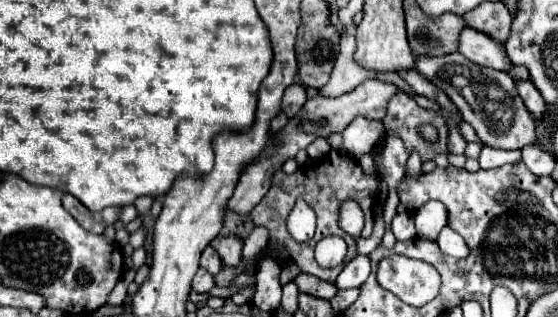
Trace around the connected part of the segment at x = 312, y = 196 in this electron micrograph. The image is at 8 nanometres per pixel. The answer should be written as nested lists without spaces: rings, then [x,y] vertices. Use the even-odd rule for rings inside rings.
[[[330,151],[324,159],[312,163],[312,165],[306,165],[304,169],[292,173],[290,177],[274,177],[274,179],[272,179],[272,187],[270,187],[270,191],[266,193],[262,205],[258,203],[258,205],[252,209],[250,215],[252,215],[252,219],[254,219],[254,225],[264,225],[264,227],[268,227],[270,239],[282,243],[282,245],[290,251],[290,257],[298,263],[298,267],[300,267],[304,273],[310,273],[310,275],[314,275],[314,277],[318,277],[318,279],[324,279],[324,281],[334,283],[336,277],[338,277],[338,273],[342,271],[342,267],[344,267],[352,257],[356,257],[356,241],[354,241],[348,233],[344,233],[344,231],[340,229],[340,225],[338,225],[338,209],[340,209],[340,203],[342,203],[344,199],[348,199],[348,197],[356,199],[356,201],[360,203],[364,215],[366,215],[366,223],[370,225],[370,223],[374,223],[374,211],[372,211],[372,207],[374,207],[374,197],[376,197],[376,193],[372,193],[372,191],[376,191],[376,189],[378,189],[376,179],[372,179],[372,177],[360,173],[360,167],[358,167],[356,163],[348,163],[348,157],[344,157],[342,153]],[[298,195],[314,209],[314,213],[316,213],[316,217],[318,217],[316,235],[314,235],[310,241],[306,241],[306,243],[298,243],[296,239],[292,239],[292,235],[290,235],[288,229],[286,229],[286,217],[288,217],[288,213],[292,211],[294,201],[296,201]],[[328,235],[338,235],[338,237],[342,237],[342,239],[346,241],[346,245],[348,245],[348,253],[346,253],[346,261],[344,261],[342,265],[332,267],[332,269],[322,269],[322,267],[316,263],[316,259],[314,259],[314,247],[316,247],[316,243],[318,243],[320,239],[324,239],[324,237],[328,237]]]

